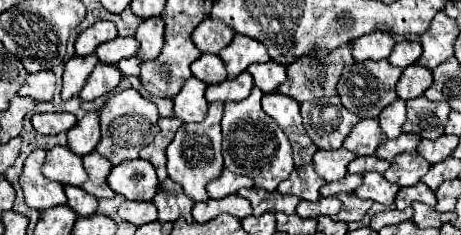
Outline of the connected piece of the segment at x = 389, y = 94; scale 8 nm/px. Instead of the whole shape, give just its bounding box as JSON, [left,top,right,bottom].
[337,59,403,119]

